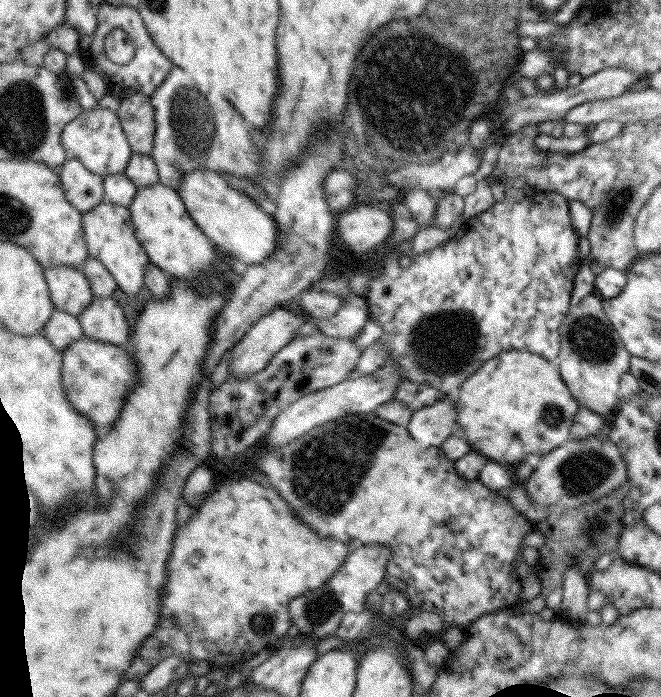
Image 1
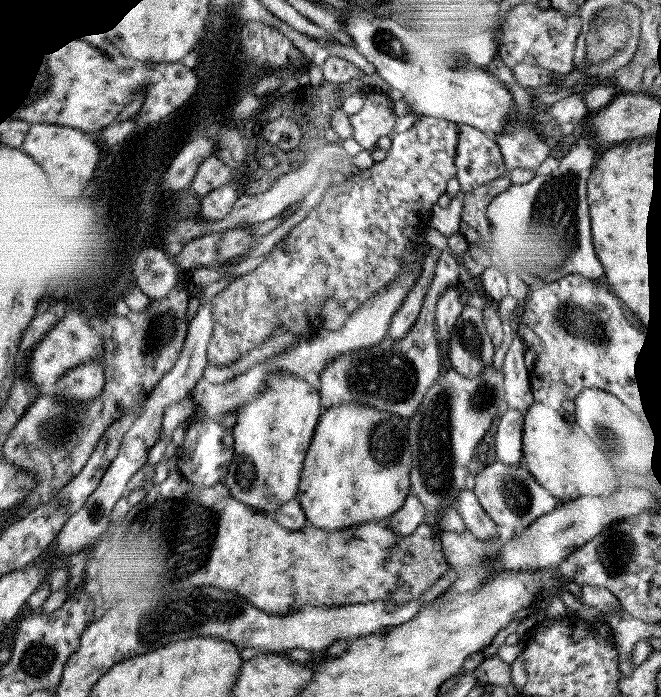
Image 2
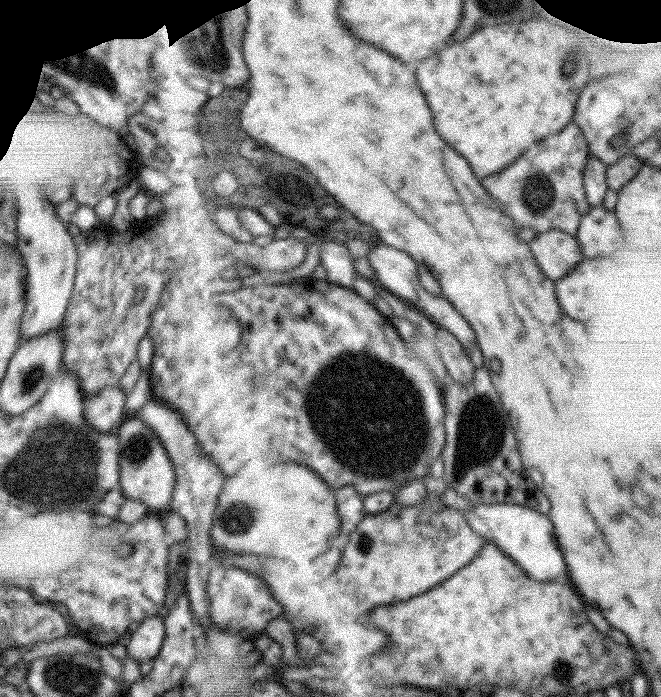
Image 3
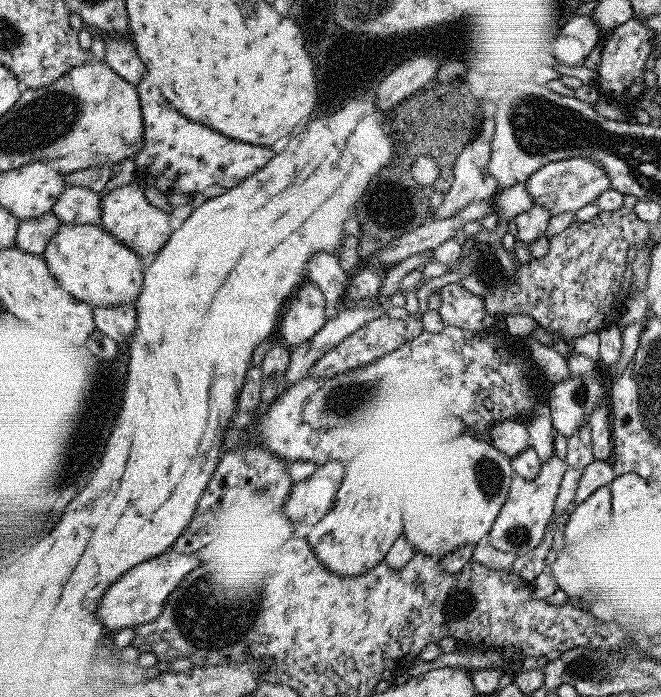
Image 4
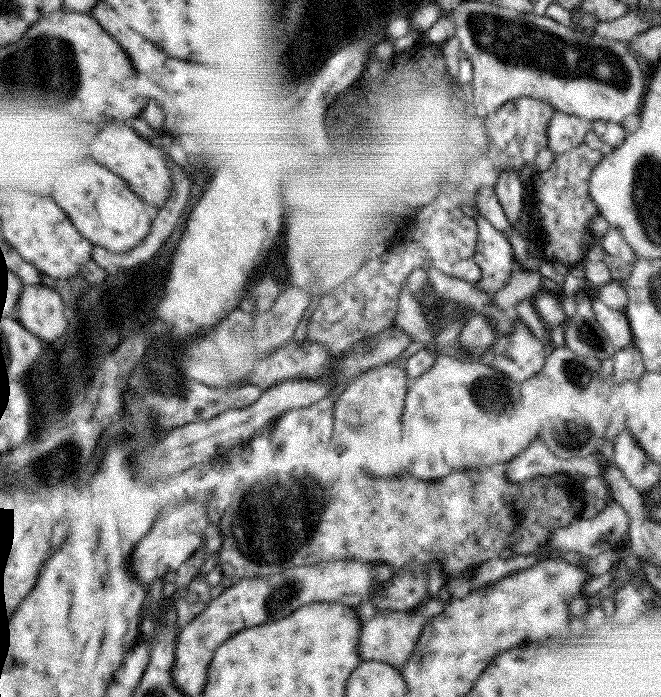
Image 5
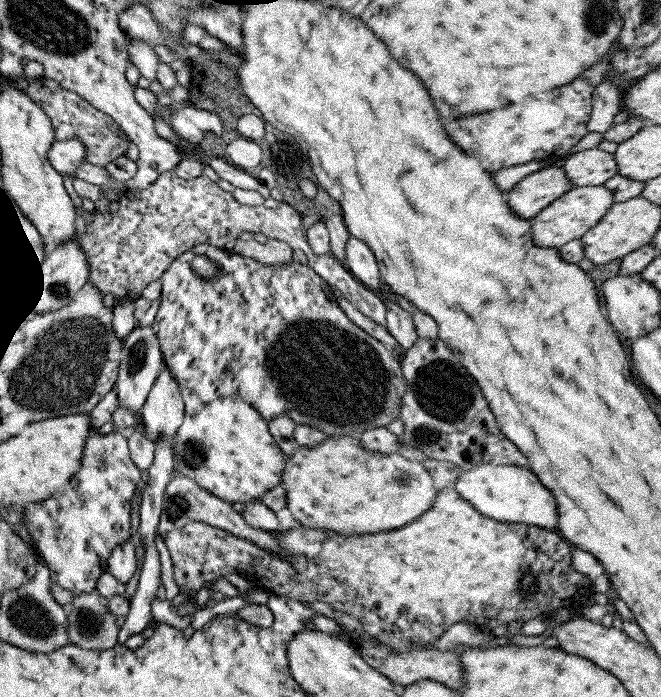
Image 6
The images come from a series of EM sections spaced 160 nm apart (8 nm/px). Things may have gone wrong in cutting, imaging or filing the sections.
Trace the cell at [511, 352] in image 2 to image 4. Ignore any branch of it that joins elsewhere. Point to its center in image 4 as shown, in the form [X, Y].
[597, 473]

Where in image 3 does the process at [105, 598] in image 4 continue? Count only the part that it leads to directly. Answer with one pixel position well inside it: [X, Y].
[530, 540]

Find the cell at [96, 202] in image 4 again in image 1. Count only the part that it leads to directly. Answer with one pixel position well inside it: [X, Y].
[142, 171]

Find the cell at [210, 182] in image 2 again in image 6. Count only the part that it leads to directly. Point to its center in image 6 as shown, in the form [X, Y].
[363, 266]

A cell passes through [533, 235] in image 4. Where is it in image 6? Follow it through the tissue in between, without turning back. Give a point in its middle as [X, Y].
[73, 30]

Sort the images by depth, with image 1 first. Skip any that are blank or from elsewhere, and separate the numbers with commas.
1, 3, 6, 4, 5, 2

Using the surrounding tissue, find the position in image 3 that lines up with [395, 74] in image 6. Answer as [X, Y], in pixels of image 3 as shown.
[438, 133]

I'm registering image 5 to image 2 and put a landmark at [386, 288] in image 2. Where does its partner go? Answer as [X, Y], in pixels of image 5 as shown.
[469, 281]

